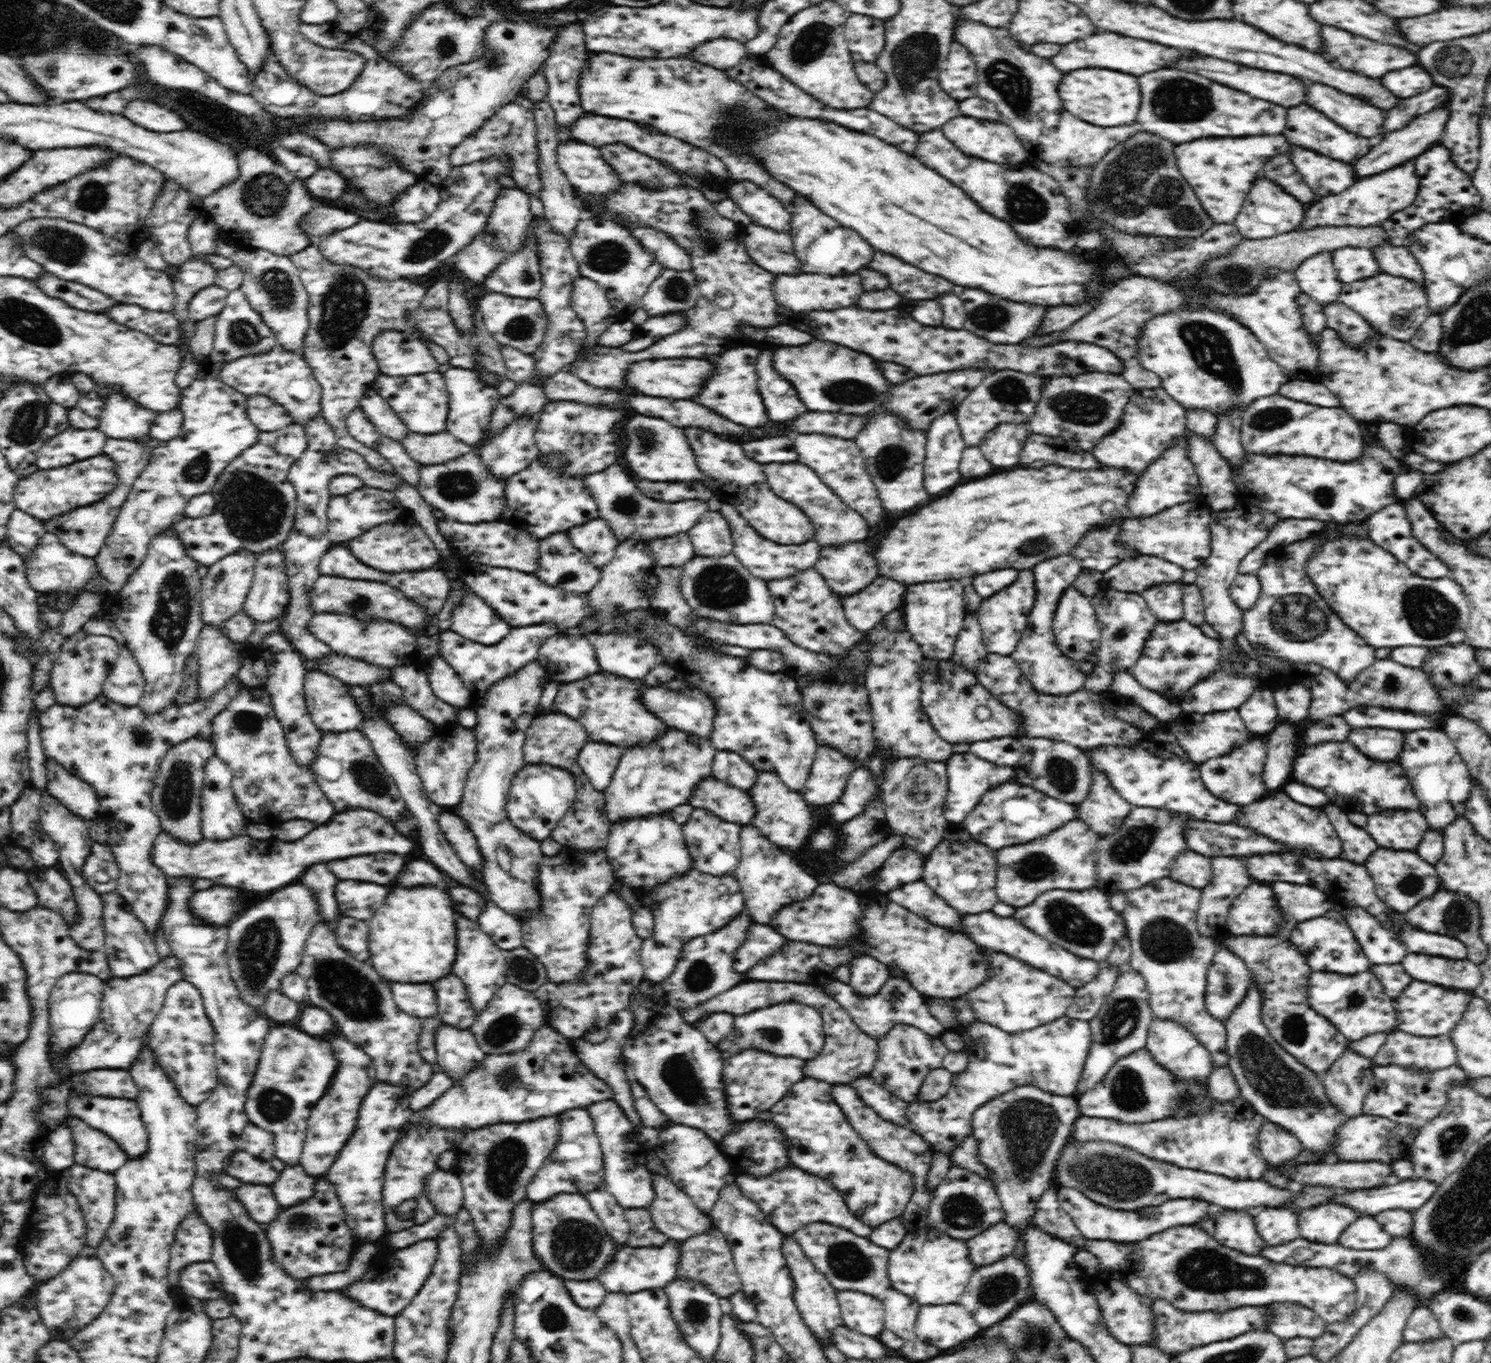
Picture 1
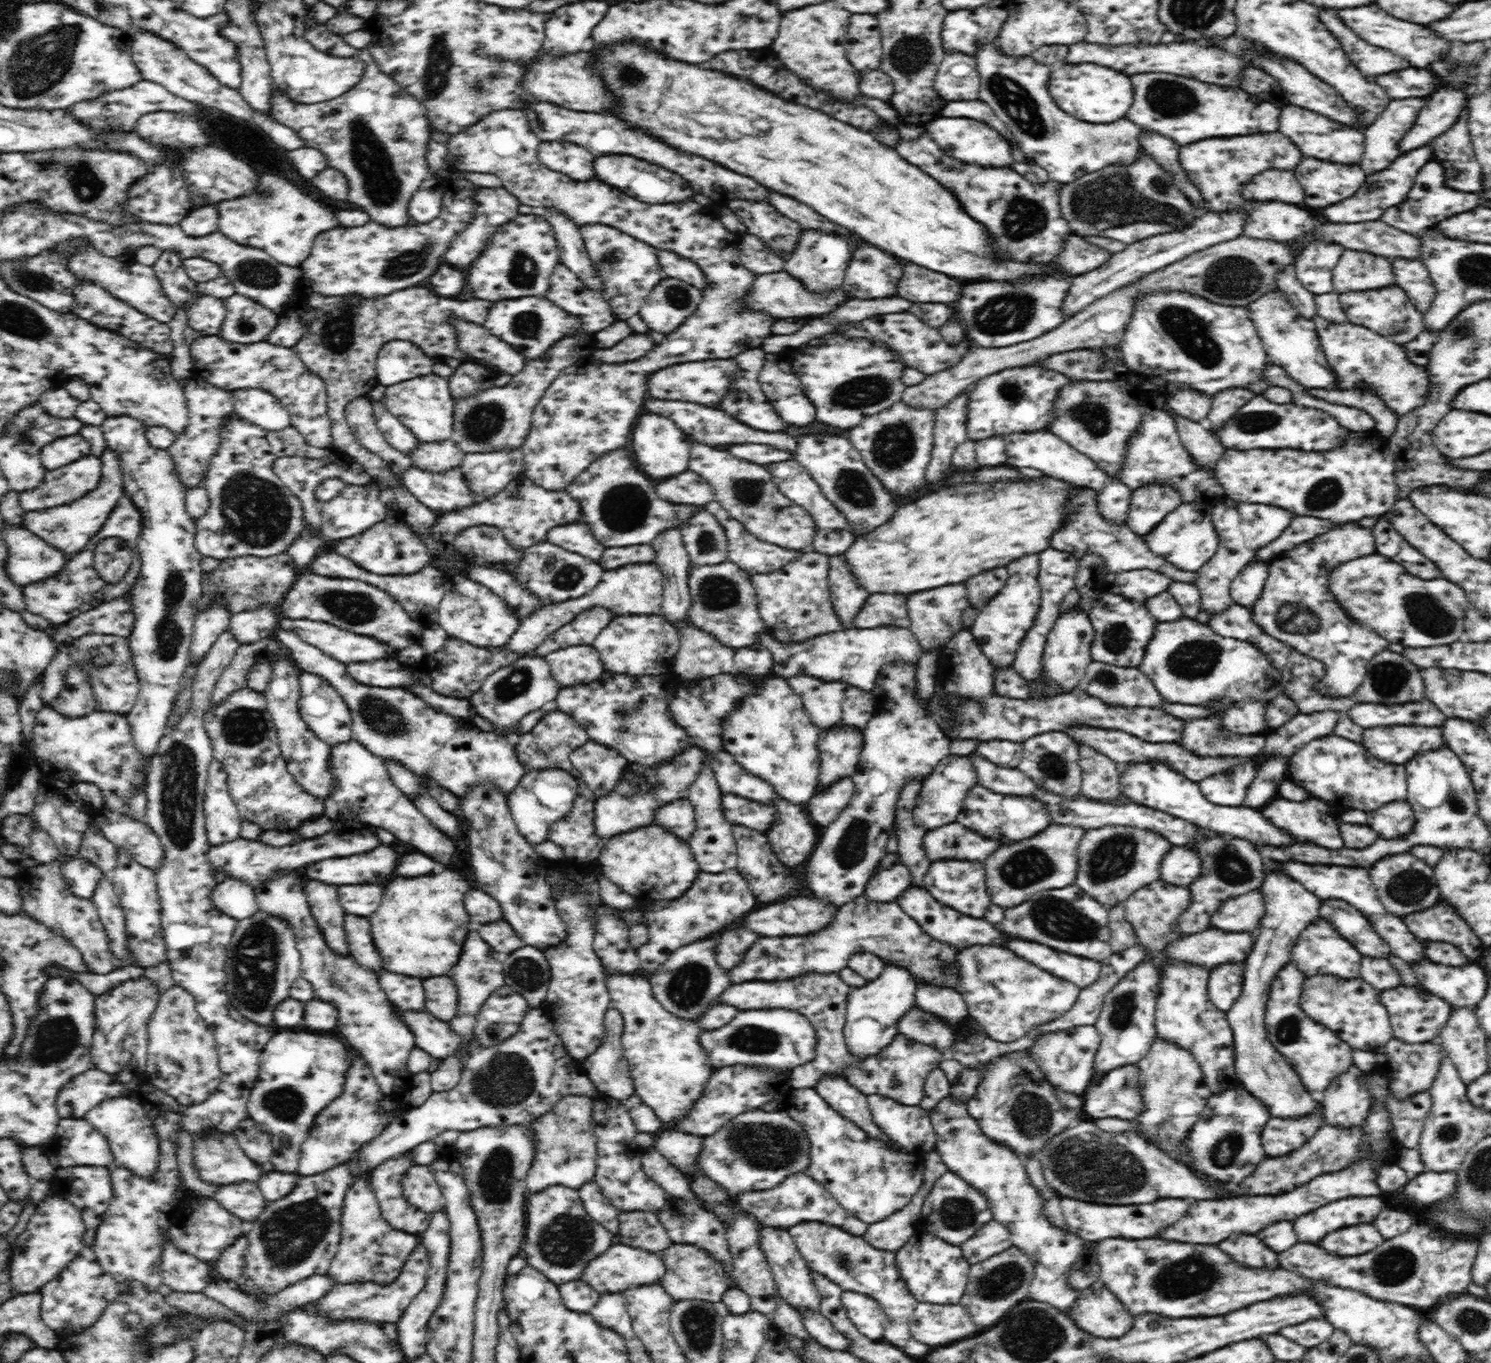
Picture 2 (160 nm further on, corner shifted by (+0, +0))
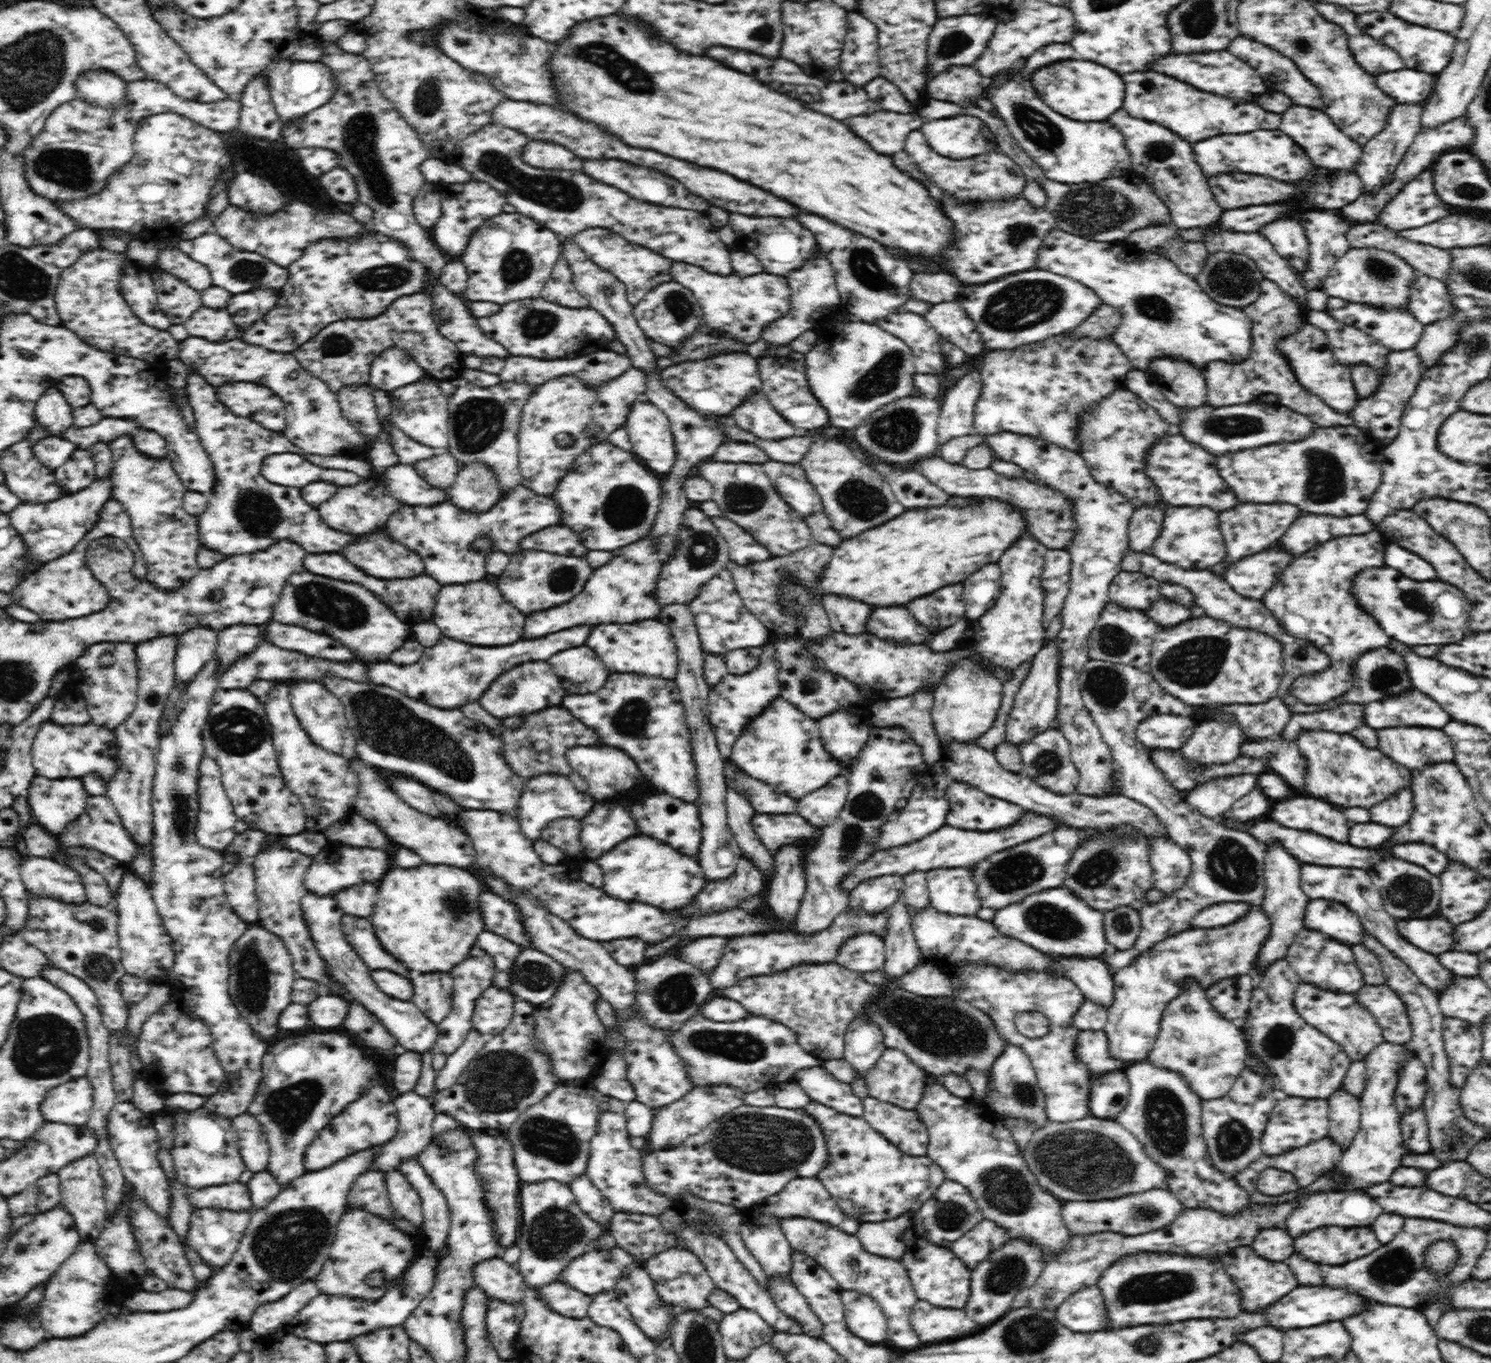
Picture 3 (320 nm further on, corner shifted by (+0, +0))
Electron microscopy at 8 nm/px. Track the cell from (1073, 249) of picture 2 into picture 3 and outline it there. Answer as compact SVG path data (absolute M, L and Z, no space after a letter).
M1054 229L1042 240L1036 268L1080 282L1118 311L1122 324L1110 337L1134 369L1147 372L1154 358L1172 358L1190 362L1204 372L1210 362L1240 364L1252 354L1252 321L1244 310L1215 302L1164 255Z

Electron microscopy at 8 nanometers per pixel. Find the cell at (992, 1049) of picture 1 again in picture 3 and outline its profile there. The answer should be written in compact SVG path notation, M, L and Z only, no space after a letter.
M1079 1030L1076 1036L1076 1055L1095 1076L1112 1071L1123 1071L1132 1063L1114 1059L1109 1052L1104 1030Z

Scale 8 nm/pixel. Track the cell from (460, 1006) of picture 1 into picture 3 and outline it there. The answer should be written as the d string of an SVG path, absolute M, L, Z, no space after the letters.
M420 974L412 978L413 1003L432 1021L440 1024L452 1010L453 978L450 974Z

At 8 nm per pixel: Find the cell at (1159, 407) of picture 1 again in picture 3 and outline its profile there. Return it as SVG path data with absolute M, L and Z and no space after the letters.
M1176 433L1160 438L1148 450L1144 473L1154 481L1154 486L1158 487L1161 498L1168 502L1168 506L1206 506L1220 513L1234 508L1239 502L1234 491L1220 478L1217 460L1217 456Z

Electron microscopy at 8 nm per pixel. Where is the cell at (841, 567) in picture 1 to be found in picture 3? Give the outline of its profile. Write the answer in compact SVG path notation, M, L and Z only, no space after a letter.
M826 594L822 598L822 606L830 619L833 631L848 635L866 633L866 622L872 614L872 608L866 604L860 604L850 598L838 598Z

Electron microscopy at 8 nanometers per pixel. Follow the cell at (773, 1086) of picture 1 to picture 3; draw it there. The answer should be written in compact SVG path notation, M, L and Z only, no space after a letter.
M729 1084L694 1087L676 1102L654 1109L652 1126L646 1136L647 1144L656 1151L682 1144L690 1135L704 1130L706 1126L714 1120L718 1120L720 1116L742 1106L742 1097L745 1093Z

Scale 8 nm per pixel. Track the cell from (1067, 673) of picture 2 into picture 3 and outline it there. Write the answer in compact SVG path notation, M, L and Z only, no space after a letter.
M1055 639L1045 642L1042 650L1031 660L1031 668L1015 694L1012 709L1006 720L1005 742L1024 744L1046 729L1056 729L1055 720L1059 695L1059 650Z

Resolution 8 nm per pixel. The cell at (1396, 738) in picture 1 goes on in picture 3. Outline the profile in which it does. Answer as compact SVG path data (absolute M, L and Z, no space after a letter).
M1386 728L1378 730L1380 751L1388 758L1410 768L1424 769L1426 764L1454 763L1454 747L1442 730L1430 728Z

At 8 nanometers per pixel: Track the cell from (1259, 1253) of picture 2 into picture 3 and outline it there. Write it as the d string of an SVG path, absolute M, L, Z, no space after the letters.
M1251 1245L1238 1246L1230 1253L1220 1257L1222 1266L1226 1274L1230 1274L1232 1283L1238 1287L1241 1297L1241 1307L1244 1313L1256 1313L1270 1304L1274 1304L1276 1300L1286 1297L1286 1294L1292 1293L1298 1288L1299 1283L1292 1270L1288 1268L1286 1263L1266 1261L1254 1253Z

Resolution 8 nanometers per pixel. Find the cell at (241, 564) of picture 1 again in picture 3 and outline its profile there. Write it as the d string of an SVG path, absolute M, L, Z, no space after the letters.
M196 625L179 636L174 659L177 683L192 682L206 662L215 658L217 634L218 630Z

